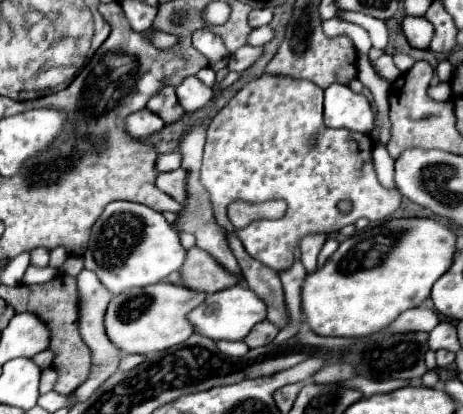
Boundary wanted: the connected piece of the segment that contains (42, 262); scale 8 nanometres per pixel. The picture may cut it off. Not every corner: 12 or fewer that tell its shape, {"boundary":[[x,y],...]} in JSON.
{"boundary":[[47,249],[29,251],[29,265],[47,267]]}

